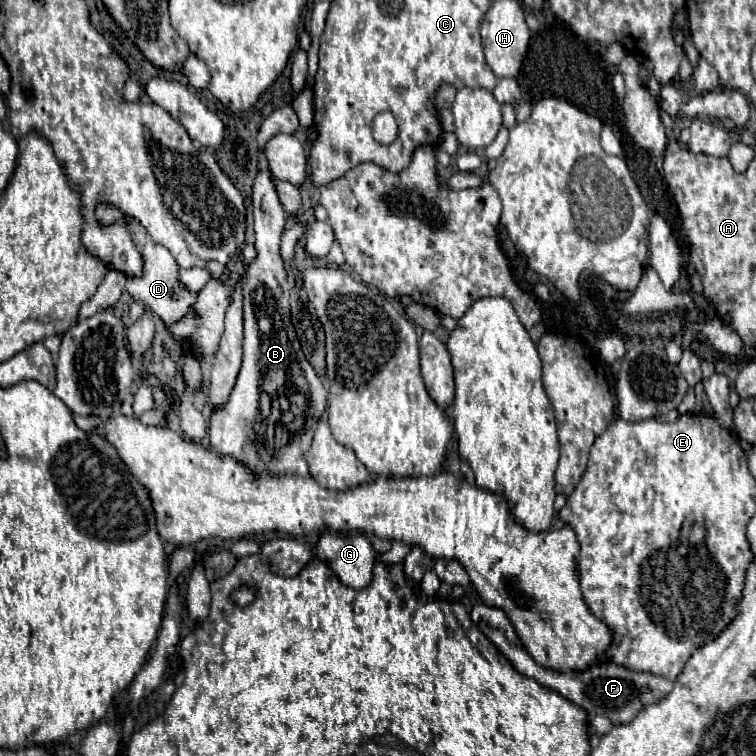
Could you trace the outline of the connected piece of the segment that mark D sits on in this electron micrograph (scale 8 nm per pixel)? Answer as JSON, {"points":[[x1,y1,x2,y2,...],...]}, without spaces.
{"points":[[145,232,143,240,139,240,139,236,135,236,135,244,137,244,137,250,141,252,143,256,143,274,141,276,131,276,127,278,127,292,137,300,141,302,147,310,151,310,153,314,157,314,165,326,173,326,175,322,183,320,193,304,197,302,197,292,185,288,181,282,179,282,179,264,177,260,173,258,173,254,161,246,161,244,155,244,151,240,151,236]]}

